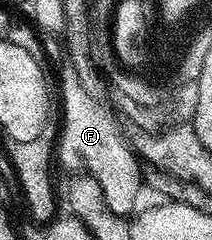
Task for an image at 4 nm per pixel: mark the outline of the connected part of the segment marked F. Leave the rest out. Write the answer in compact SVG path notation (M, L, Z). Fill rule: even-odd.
M66 65L60 75L62 119L56 144L57 164L72 173L86 172L95 178L103 192L108 209L126 217L132 213L134 198L142 184L142 167L136 153L123 137L115 114L108 113L88 93L76 69Z

